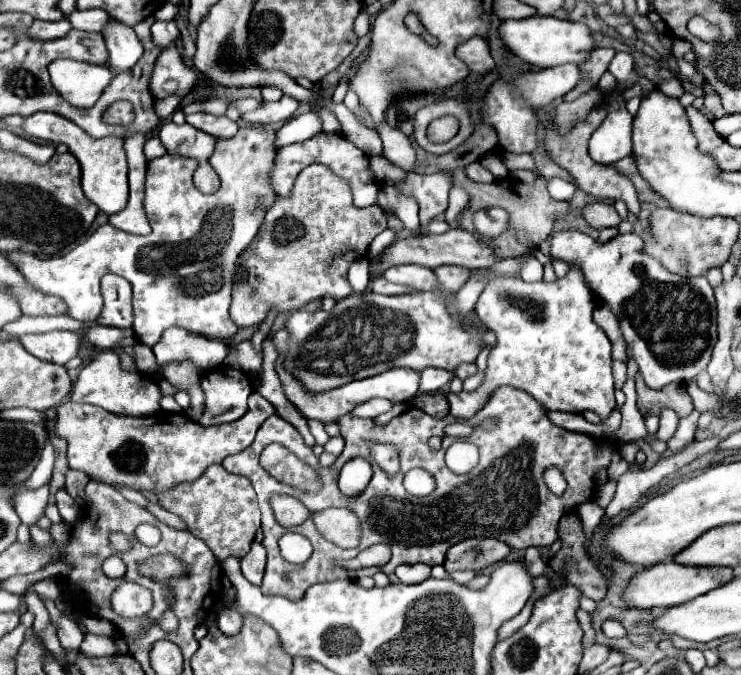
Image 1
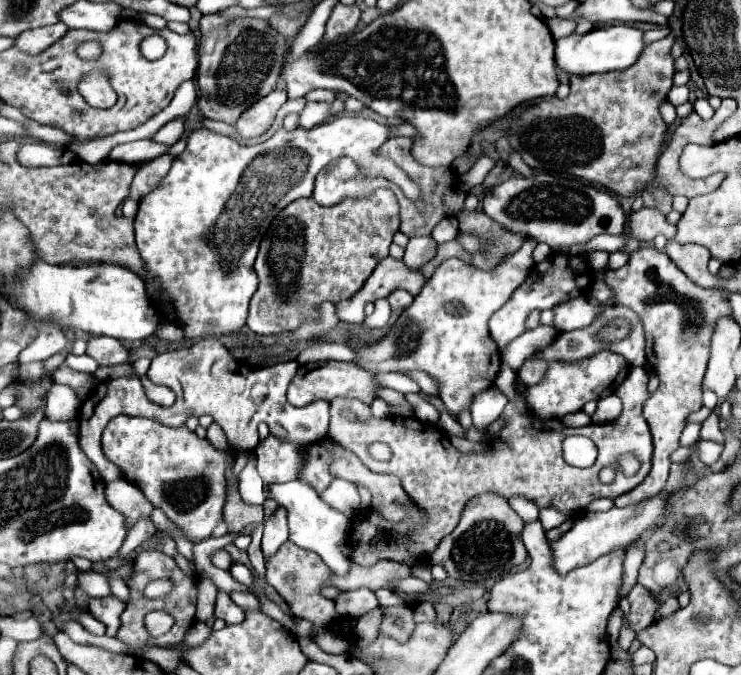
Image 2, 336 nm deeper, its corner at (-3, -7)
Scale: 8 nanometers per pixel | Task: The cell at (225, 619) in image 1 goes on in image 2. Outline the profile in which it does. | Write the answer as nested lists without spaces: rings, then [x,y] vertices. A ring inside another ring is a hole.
[[[219,592],[217,594],[217,606],[215,606],[215,618],[223,618],[227,624],[239,624],[245,618],[245,614],[243,614],[243,608],[239,608],[229,598],[229,594]]]

